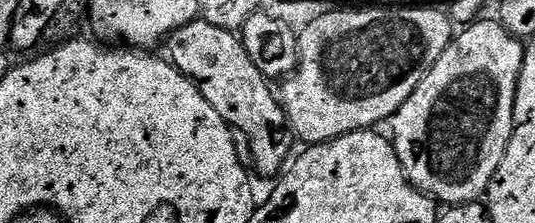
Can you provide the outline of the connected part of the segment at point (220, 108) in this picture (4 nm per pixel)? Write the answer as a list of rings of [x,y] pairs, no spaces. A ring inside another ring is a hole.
[[[199,18],[171,32],[164,47],[170,51],[168,53],[170,63],[175,64],[183,74],[198,85],[200,94],[204,94],[204,98],[212,102],[216,114],[220,114],[220,118],[224,118],[227,124],[237,129],[241,135],[242,132],[246,135],[246,140],[250,143],[250,156],[254,159],[259,174],[277,177],[291,159],[290,151],[293,150],[294,144],[296,145],[296,137],[286,117],[286,109],[282,107],[275,89],[274,92],[270,89],[271,81],[256,68],[256,63],[252,62],[248,50],[242,44],[241,35],[235,34],[228,28],[212,26],[208,21]]]

